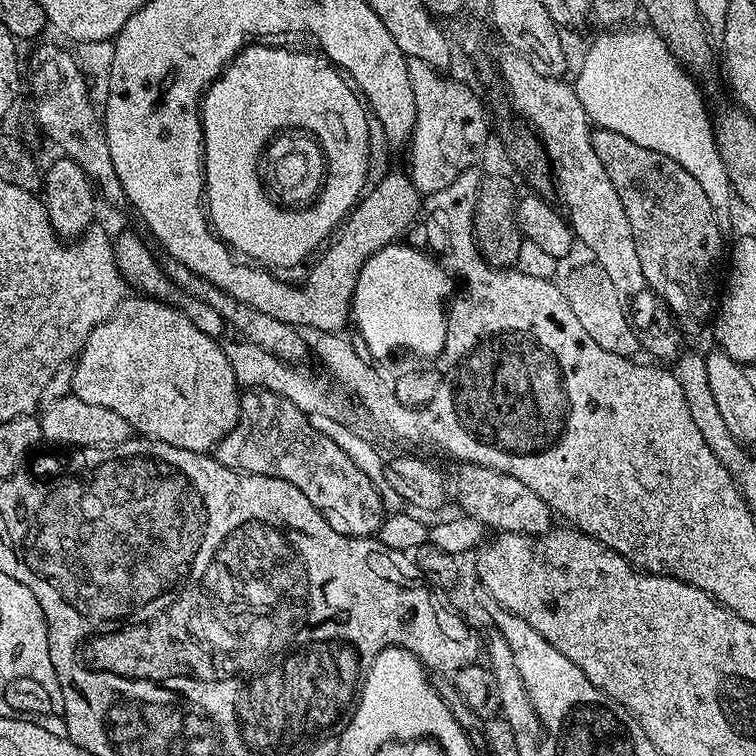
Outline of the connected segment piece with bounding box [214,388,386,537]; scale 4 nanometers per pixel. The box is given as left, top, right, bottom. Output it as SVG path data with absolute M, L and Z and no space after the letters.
M250 388L241 395L238 422L234 430L230 430L230 434L226 434L226 438L222 438L216 445L214 458L227 468L282 478L298 486L298 490L302 490L302 494L306 494L306 498L314 502L322 518L326 518L326 522L330 522L330 526L334 526L338 534L371 537L378 532L386 517L382 498L378 490L374 490L374 482L370 482L370 478L366 478L366 474L362 474L362 470L354 466L352 459L338 447L338 442L322 434L322 430L314 430L308 413L298 410L294 402L289 402L282 398L282 394L274 394L265 388Z

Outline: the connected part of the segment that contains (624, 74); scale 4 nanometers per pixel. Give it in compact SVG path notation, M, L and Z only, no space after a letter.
M624 26L619 30L609 31L608 36L600 36L588 48L588 53L584 56L584 61L580 64L580 73L574 79L574 87L578 98L582 102L582 106L586 110L589 121L596 128L605 128L606 130L614 130L614 134L622 134L622 138L630 138L630 142L638 142L638 146L642 146L646 150L654 150L658 154L666 154L666 158L674 158L674 162L678 162L678 166L682 166L682 170L686 170L686 174L690 174L694 178L694 182L698 182L698 186L702 186L702 190L706 190L706 198L710 198L712 207L717 210L723 210L728 203L733 203L734 193L732 191L732 183L726 174L726 166L722 162L722 158L718 154L718 146L716 145L716 130L714 127L713 117L708 116L708 108L704 105L704 96L700 93L700 88L695 84L693 73L689 72L679 60L673 56L672 51L668 49L668 43L659 36L651 27L632 28L633 26Z

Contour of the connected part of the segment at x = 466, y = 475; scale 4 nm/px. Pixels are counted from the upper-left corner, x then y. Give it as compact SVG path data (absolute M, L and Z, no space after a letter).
M460 462L455 465L456 473L450 476L450 492L460 503L459 511L473 516L493 533L513 532L527 536L543 536L554 527L554 513L530 486L509 473L502 473L484 465Z

